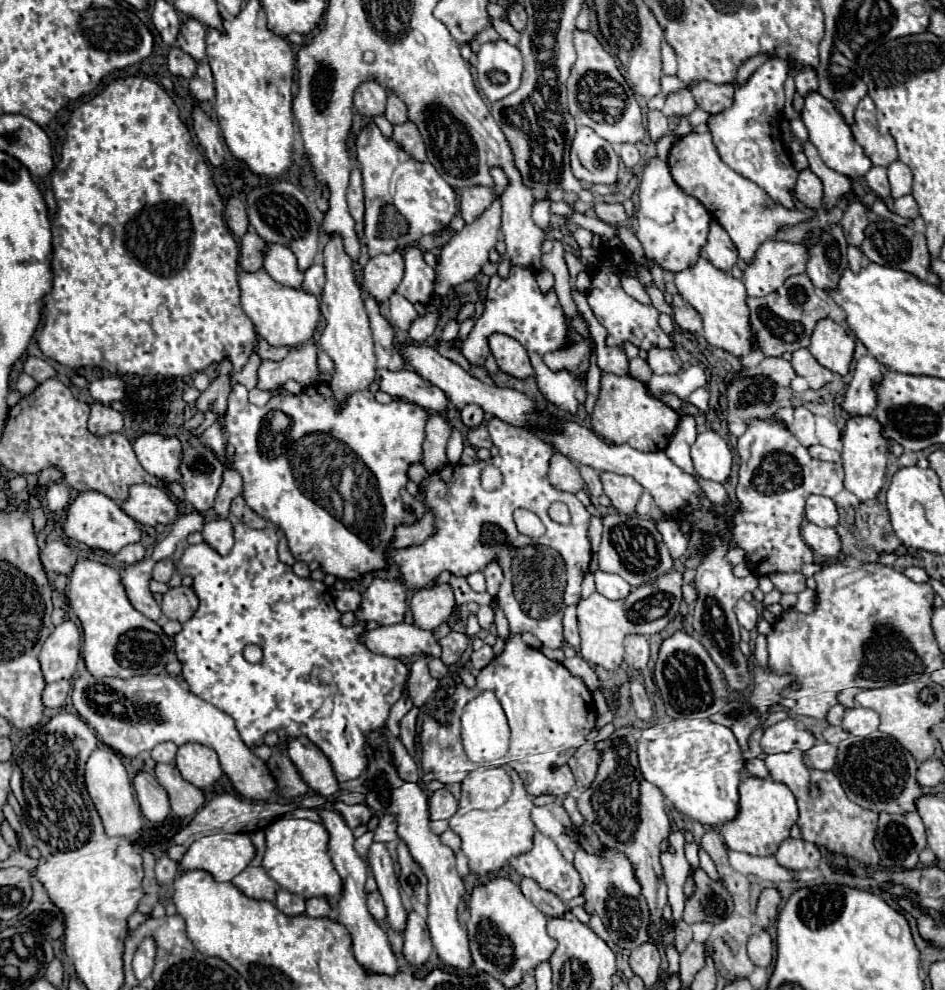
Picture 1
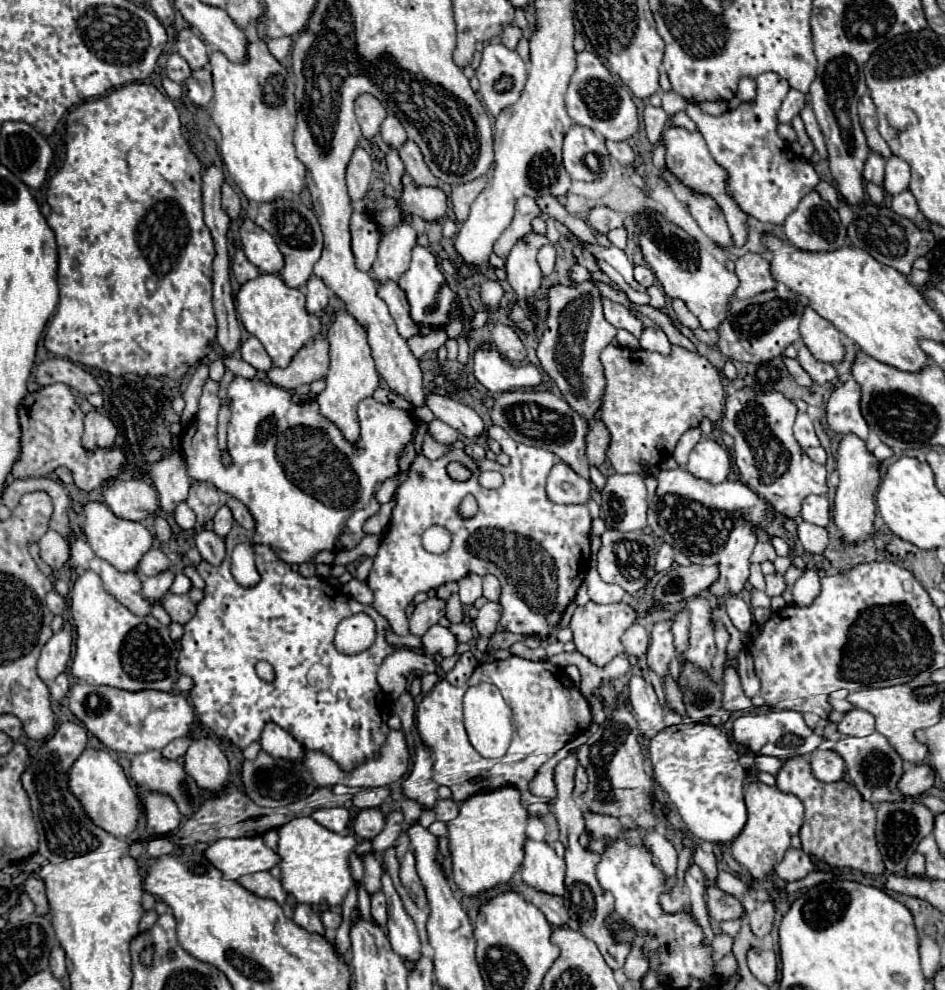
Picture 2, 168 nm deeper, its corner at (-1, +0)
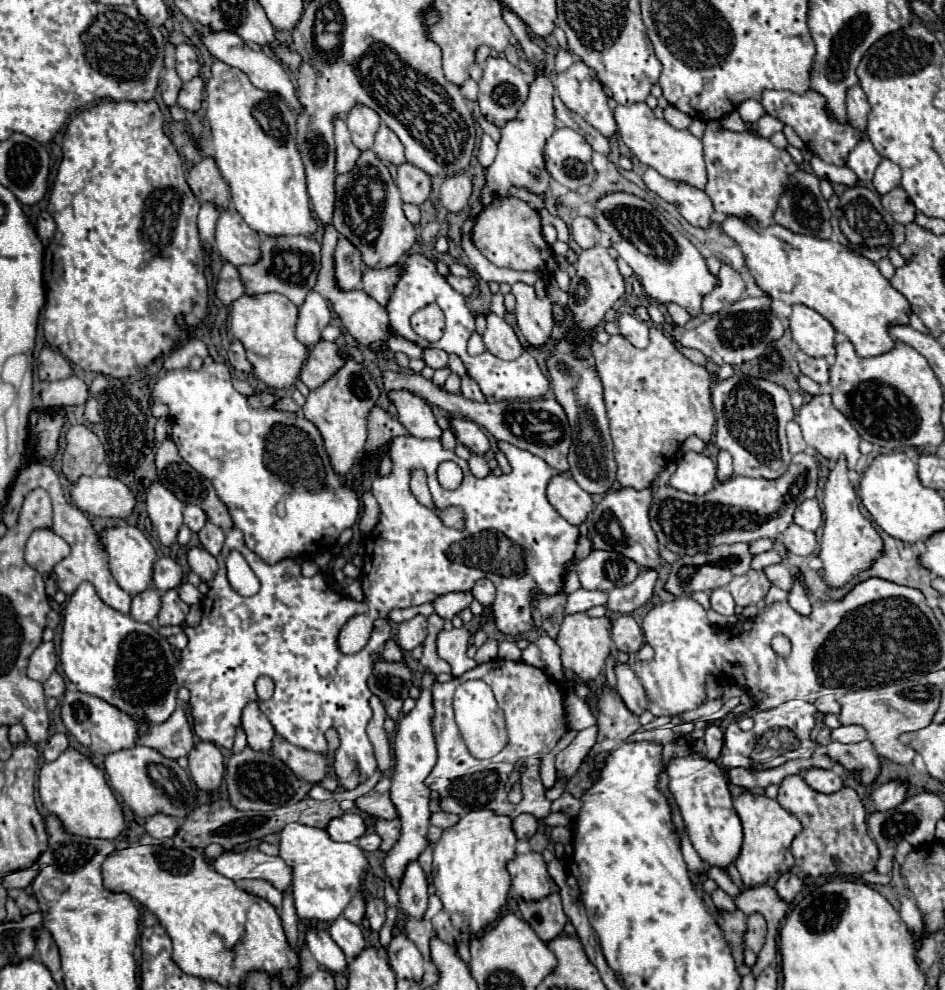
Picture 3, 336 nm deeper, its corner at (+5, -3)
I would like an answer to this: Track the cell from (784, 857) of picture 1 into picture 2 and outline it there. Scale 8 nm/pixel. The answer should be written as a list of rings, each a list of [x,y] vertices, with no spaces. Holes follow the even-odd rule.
[[[790,848],[784,856],[784,860],[778,864],[778,876],[784,882],[794,882],[794,880],[802,880],[804,876],[808,876],[814,870],[814,864],[810,860],[808,854],[804,854],[802,850],[794,850]]]

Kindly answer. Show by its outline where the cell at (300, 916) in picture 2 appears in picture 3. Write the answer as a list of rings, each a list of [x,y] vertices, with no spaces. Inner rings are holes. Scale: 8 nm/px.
[[[308,929],[306,931],[306,943],[316,957],[318,963],[328,967],[334,973],[340,973],[346,969],[346,955],[340,951],[340,947],[332,941],[328,931],[322,929]]]

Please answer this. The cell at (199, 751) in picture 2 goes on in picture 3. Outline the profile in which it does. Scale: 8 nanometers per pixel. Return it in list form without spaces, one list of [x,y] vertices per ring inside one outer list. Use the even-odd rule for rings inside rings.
[[[200,741],[188,753],[188,771],[198,789],[216,791],[224,779],[224,759],[214,743]]]

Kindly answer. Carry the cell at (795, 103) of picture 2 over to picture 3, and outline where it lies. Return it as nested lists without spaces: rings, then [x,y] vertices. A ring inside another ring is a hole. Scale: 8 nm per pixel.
[[[762,115],[758,121],[756,121],[756,129],[754,129],[754,123],[752,123],[752,131],[756,135],[762,135],[762,137],[770,137],[772,133],[776,131],[782,131],[784,123],[772,115]]]

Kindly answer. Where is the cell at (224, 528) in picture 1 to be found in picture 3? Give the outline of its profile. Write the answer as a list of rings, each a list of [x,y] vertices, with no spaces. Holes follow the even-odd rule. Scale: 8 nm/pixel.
[[[190,547],[188,565],[198,577],[202,577],[202,581],[214,579],[216,571],[218,571],[218,563],[216,563],[214,555],[210,555],[204,547]]]

